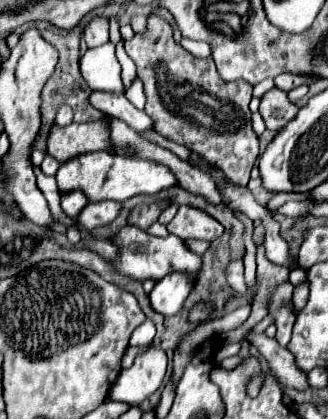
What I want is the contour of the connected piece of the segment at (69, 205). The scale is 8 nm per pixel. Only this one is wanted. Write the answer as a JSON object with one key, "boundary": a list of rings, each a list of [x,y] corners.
{"boundary":[[[71,191],[71,195],[63,195],[63,199],[61,199],[61,207],[63,207],[63,211],[71,217],[71,219],[75,219],[77,217],[77,213],[83,209],[83,195],[79,195],[79,191]]]}

